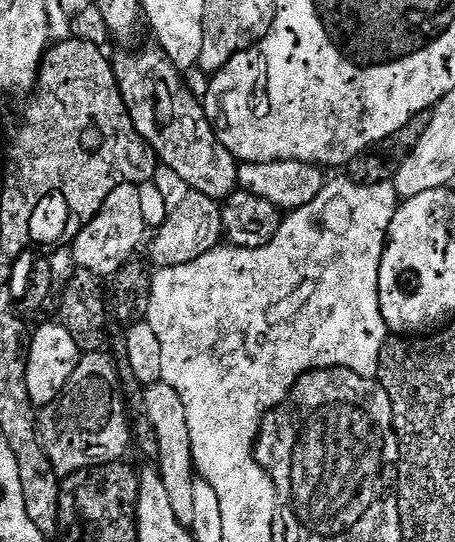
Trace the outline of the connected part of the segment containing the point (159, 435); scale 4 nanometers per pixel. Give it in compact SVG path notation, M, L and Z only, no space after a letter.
M150 383L145 391L145 415L153 426L153 435L157 438L157 462L155 468L163 489L171 501L171 509L182 520L188 521L194 516L193 493L191 490L195 478L193 454L191 453L191 437L187 433L187 417L183 413L183 401L179 401L179 393L171 389L171 385Z

